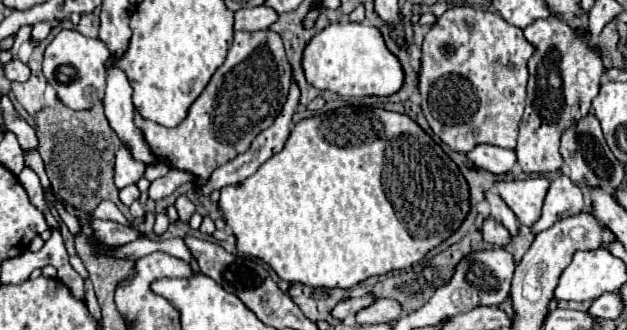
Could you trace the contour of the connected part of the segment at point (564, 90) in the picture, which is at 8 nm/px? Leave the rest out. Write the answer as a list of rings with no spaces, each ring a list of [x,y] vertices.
[[[549,16],[537,20],[523,30],[535,52],[529,58],[527,104],[519,124],[517,162],[525,174],[547,174],[561,170],[559,140],[561,134],[591,112],[591,100],[599,92],[603,62],[591,48],[589,38],[577,38],[573,30],[559,18]]]

